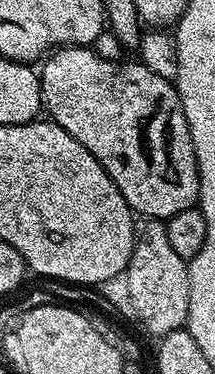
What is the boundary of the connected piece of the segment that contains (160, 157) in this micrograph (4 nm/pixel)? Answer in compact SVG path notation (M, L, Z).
M59 47L40 63L42 105L53 122L59 123L112 177L116 189L138 217L167 221L182 210L193 208L198 201L198 162L184 117L177 86L171 80L152 73L141 61L126 63L102 59L89 47Z

